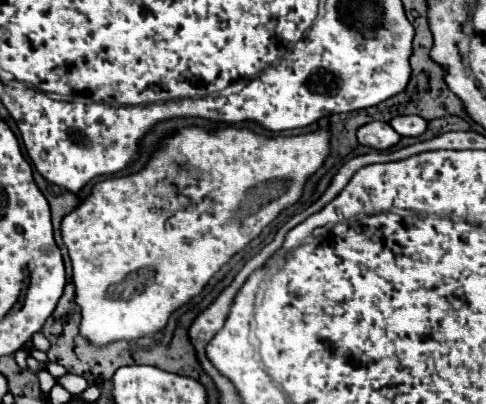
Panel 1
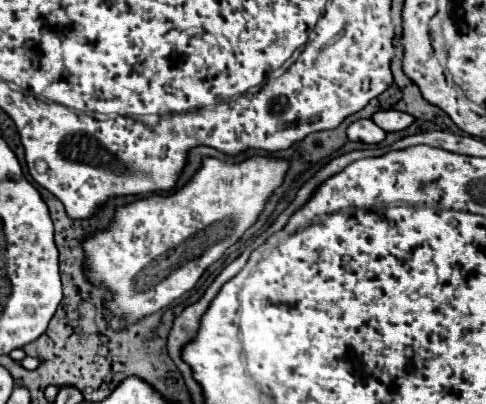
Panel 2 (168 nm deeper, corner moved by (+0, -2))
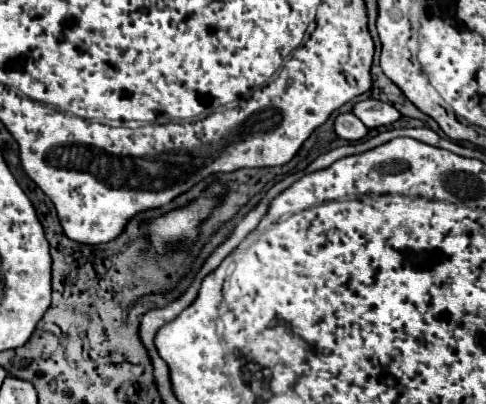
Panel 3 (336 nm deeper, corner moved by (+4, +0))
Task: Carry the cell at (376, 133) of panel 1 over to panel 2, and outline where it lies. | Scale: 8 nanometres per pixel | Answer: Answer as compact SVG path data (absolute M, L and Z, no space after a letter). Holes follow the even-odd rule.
M360 119L348 127L348 139L362 141L368 145L378 145L386 139L386 133L372 119Z

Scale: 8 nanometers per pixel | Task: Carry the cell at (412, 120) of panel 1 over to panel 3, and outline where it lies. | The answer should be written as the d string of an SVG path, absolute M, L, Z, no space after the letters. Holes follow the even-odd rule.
M366 99L366 101L358 101L352 107L352 113L366 125L366 127L382 127L382 125L390 125L394 123L400 113L396 113L396 109L392 109L392 105L376 101L376 99Z

